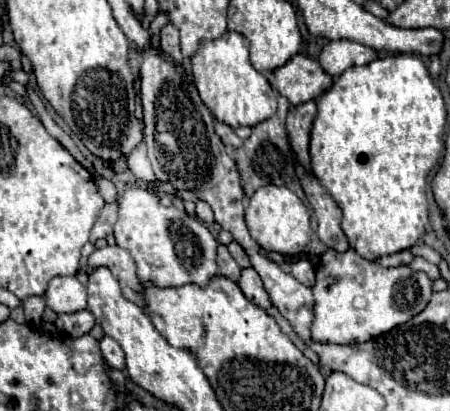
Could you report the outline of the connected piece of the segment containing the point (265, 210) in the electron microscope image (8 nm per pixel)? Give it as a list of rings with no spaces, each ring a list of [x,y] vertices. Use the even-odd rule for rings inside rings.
[[[264,185],[260,187],[246,207],[246,225],[252,239],[266,251],[278,251],[282,255],[300,255],[310,243],[310,213],[306,205],[286,187]]]

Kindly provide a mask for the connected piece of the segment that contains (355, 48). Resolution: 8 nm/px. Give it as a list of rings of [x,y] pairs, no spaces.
[[[340,39],[328,43],[320,53],[320,63],[330,75],[340,75],[344,69],[352,65],[368,65],[376,59],[378,53],[372,47],[366,47],[356,41]]]

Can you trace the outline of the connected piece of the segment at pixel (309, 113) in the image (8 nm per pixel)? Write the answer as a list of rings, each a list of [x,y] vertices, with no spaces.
[[[308,101],[296,107],[290,107],[286,127],[288,127],[288,139],[292,145],[292,151],[296,155],[296,161],[310,173],[310,155],[308,155],[308,145],[310,145],[310,129],[312,121],[316,117],[316,103]]]

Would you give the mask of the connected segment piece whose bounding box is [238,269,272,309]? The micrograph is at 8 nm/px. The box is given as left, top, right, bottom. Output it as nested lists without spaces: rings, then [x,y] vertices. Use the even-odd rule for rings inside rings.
[[[242,269],[242,277],[240,277],[238,285],[240,285],[242,293],[246,295],[246,299],[252,301],[254,305],[258,305],[262,309],[272,307],[270,297],[268,297],[268,293],[266,293],[266,289],[262,285],[262,279],[254,269]]]

